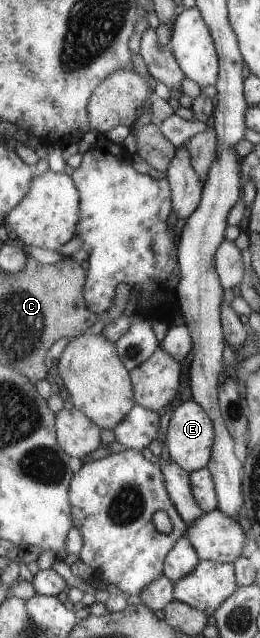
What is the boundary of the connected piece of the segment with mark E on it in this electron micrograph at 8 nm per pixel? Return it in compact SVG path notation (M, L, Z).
M196 400L177 402L169 421L166 442L171 459L186 471L194 473L208 467L213 458L214 444L215 427L213 426L213 419L208 415L205 407L202 407L202 404Z

